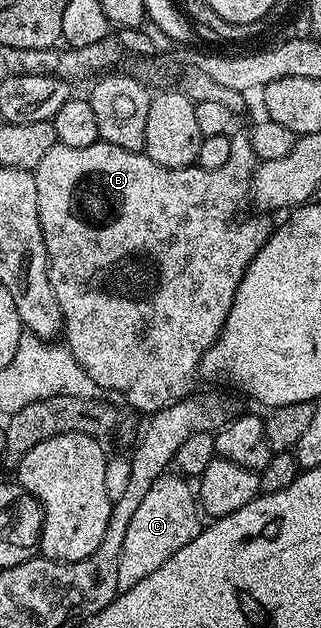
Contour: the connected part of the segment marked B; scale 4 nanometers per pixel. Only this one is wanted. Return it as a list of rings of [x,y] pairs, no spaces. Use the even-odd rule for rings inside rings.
[[[236,134],[231,140],[233,145],[233,153],[229,153],[229,161],[225,161],[225,165],[221,165],[221,169],[201,169],[198,165],[194,167],[186,167],[185,169],[169,169],[168,167],[162,167],[152,161],[145,153],[137,151],[130,151],[129,149],[123,149],[112,143],[98,142],[93,145],[85,145],[84,147],[74,147],[73,145],[65,145],[56,141],[53,145],[53,149],[49,149],[49,153],[45,153],[45,157],[41,157],[41,161],[35,166],[35,180],[37,181],[37,209],[39,210],[39,220],[41,221],[41,229],[43,230],[43,236],[45,237],[45,249],[47,250],[47,261],[51,269],[51,284],[53,285],[53,293],[57,297],[57,301],[61,305],[61,313],[63,314],[63,331],[67,339],[65,338],[65,346],[73,353],[75,360],[80,363],[85,369],[85,373],[89,373],[89,377],[93,377],[93,381],[104,392],[119,391],[123,395],[124,400],[128,404],[132,403],[139,411],[147,411],[146,413],[154,413],[160,411],[161,408],[167,407],[170,403],[175,403],[179,399],[185,399],[188,395],[192,394],[193,388],[191,387],[195,383],[195,375],[197,379],[197,372],[200,370],[203,362],[203,354],[209,350],[212,343],[219,338],[223,333],[223,326],[227,320],[227,314],[229,309],[233,305],[233,297],[237,293],[239,288],[239,282],[241,277],[246,273],[247,266],[253,261],[253,257],[262,247],[265,245],[265,241],[271,235],[273,230],[273,223],[270,223],[268,216],[263,213],[255,213],[259,215],[251,215],[248,219],[235,219],[239,215],[239,210],[243,207],[243,202],[248,202],[251,193],[251,176],[255,174],[255,168],[257,166],[257,156],[255,150],[251,148],[251,140],[246,134]],[[135,223],[167,223],[167,239],[143,239],[143,241],[135,241]]]

